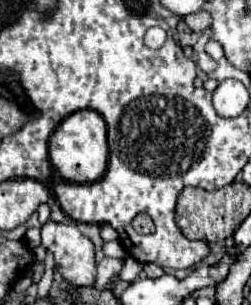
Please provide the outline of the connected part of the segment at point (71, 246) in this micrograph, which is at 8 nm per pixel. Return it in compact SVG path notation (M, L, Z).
M49 220L41 228L41 238L43 246L55 256L55 268L65 280L79 286L93 286L95 250L75 224Z

